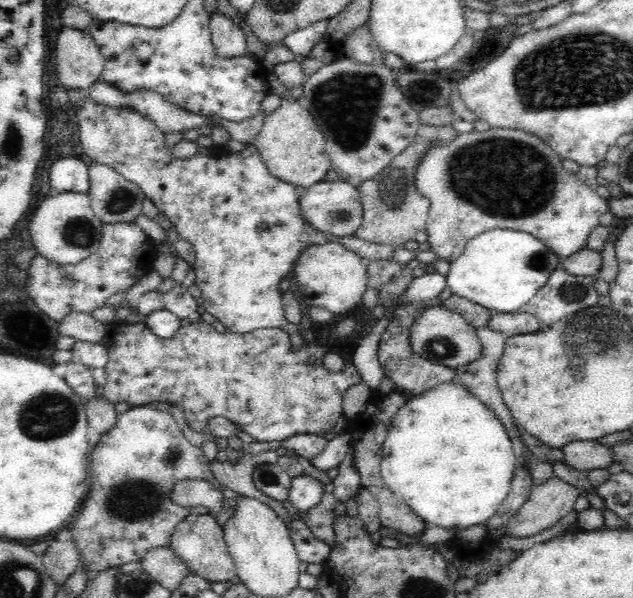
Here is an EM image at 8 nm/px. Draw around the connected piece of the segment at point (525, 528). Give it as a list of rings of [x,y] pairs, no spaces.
[[[552,477],[543,484],[533,486],[528,500],[523,502],[518,512],[506,524],[504,534],[514,538],[526,538],[552,528],[560,518],[575,510],[574,502],[576,502],[578,496],[578,489],[560,478]]]

